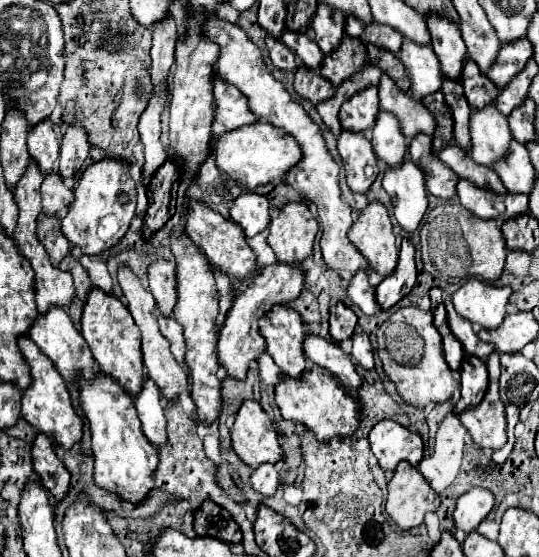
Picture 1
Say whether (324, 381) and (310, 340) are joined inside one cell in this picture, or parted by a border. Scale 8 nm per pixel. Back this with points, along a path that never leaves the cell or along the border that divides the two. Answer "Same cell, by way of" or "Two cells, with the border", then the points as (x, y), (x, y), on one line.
Two cells, with the border (309, 364), (316, 364), (334, 374), (346, 388), (346, 391), (353, 394)

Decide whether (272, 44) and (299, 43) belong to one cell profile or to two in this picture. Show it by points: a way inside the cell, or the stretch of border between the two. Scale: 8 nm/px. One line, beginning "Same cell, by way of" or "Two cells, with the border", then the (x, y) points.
Two cells, with the border (281, 39), (282, 43), (284, 43), (284, 45), (287, 45), (288, 49), (292, 50), (292, 53), (295, 53), (296, 61), (298, 61), (299, 64)

